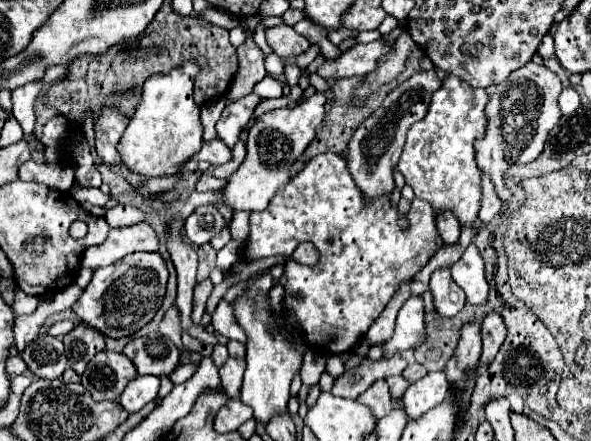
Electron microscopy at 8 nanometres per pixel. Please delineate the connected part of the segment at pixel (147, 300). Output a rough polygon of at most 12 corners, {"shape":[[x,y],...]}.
{"shape":[[131,253],[93,271],[73,305],[119,339],[159,311],[167,265]]}

